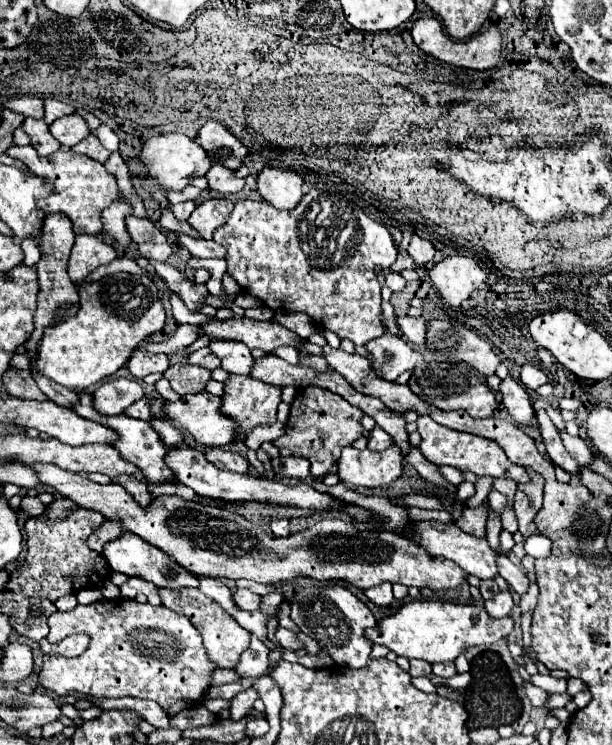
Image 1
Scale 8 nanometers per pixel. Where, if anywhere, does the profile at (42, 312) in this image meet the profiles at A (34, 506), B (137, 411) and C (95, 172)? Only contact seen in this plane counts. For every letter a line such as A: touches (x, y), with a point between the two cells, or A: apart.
A: apart
B: apart
C: touches (67, 218)

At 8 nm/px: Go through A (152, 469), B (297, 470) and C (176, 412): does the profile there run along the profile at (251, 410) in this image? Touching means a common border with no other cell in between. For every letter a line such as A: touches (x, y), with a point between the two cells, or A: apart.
A: apart
B: apart
C: touches (228, 417)

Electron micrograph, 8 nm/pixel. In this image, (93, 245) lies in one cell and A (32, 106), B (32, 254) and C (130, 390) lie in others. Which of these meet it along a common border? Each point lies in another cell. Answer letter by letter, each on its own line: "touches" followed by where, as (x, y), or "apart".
A: apart
B: apart
C: apart

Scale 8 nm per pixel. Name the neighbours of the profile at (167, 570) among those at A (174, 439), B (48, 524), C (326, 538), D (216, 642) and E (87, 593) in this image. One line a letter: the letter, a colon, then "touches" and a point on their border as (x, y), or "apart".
A: apart
B: touches (106, 561)
C: touches (163, 552)
D: touches (177, 588)
E: apart

